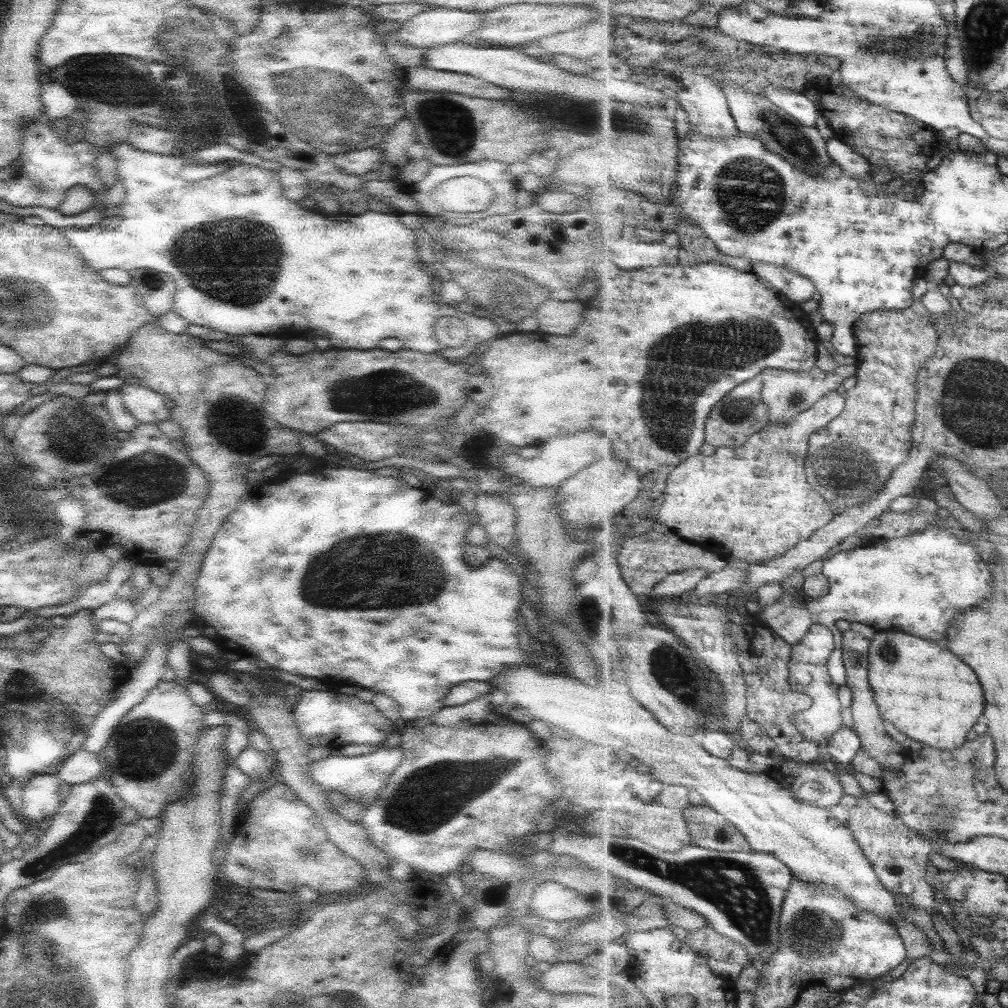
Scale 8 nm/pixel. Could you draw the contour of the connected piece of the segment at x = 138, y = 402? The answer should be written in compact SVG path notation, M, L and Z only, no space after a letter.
M120 384L122 403L142 424L160 424L172 420L172 406L162 394L157 394L146 385Z

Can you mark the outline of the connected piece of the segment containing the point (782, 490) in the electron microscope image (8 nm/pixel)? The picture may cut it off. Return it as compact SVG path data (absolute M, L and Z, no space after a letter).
M834 390L832 395L828 394L823 400L820 400L820 403L814 405L810 411L806 411L802 413L802 415L792 418L792 423L790 423L790 425L774 425L767 427L762 432L754 434L746 445L738 448L719 448L714 456L707 456L701 452L697 456L688 458L688 461L684 461L683 464L674 467L672 474L670 474L668 480L668 494L666 494L666 498L663 498L662 502L659 503L662 504L662 506L660 506L660 516L657 516L658 523L662 522L664 527L670 527L675 534L683 537L689 542L695 542L706 550L720 554L722 558L740 562L744 565L762 565L775 558L788 554L791 550L798 547L798 544L811 539L816 533L822 530L822 528L828 526L835 519L835 516L838 515L835 514L835 508L831 507L831 503L827 497L823 496L822 492L816 491L813 486L808 484L809 481L808 476L806 476L806 468L808 466L810 440L813 439L816 432L822 432L843 415L846 408L846 396L842 396L842 394L838 394L838 392Z

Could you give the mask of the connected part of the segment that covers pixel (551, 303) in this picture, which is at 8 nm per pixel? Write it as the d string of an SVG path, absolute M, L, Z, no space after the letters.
M547 300L540 305L535 317L539 320L540 331L549 335L570 336L585 317L586 308L580 300Z

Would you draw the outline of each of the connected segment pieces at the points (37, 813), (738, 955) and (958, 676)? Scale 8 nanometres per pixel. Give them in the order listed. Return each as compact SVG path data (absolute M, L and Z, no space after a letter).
M54 774L33 776L22 791L22 816L30 824L48 816L54 816L61 807L61 780Z
M710 926L691 930L686 944L701 956L716 959L716 961L734 962L744 968L749 967L753 962L750 952L744 945L728 939Z
M885 629L876 633L871 644L871 678L872 686L876 688L876 702L880 704L884 718L896 724L906 736L928 747L955 751L966 745L969 742L968 734L986 710L986 696L976 670L954 652L912 633L888 632Z

